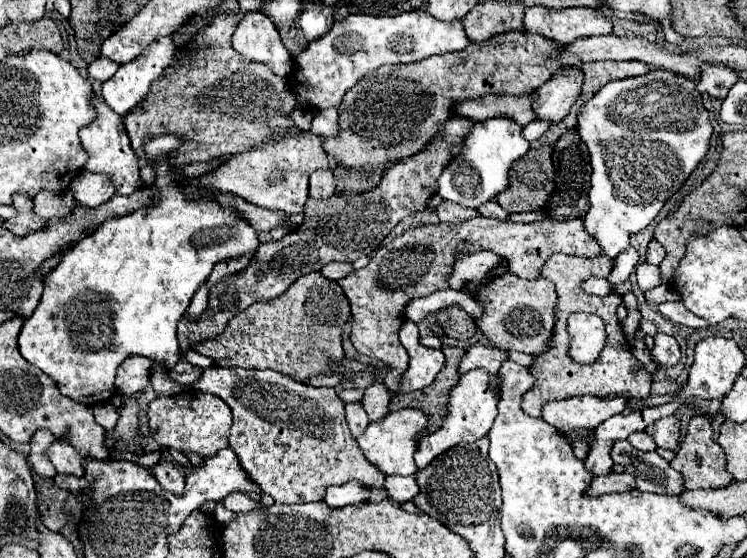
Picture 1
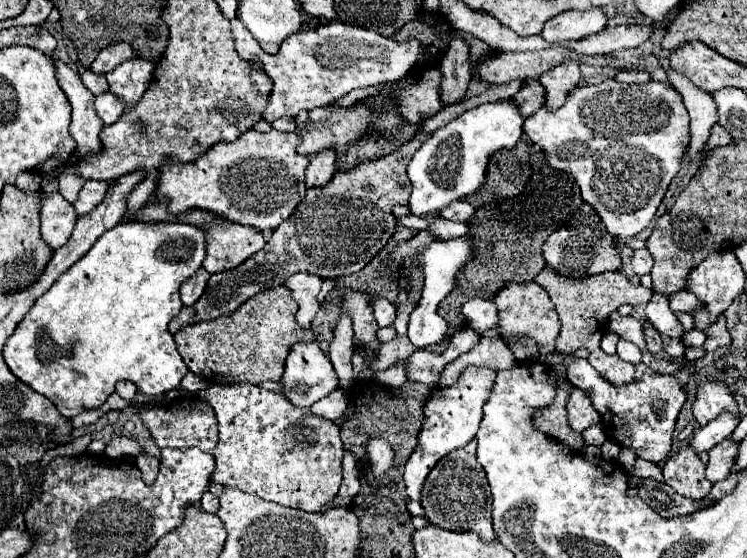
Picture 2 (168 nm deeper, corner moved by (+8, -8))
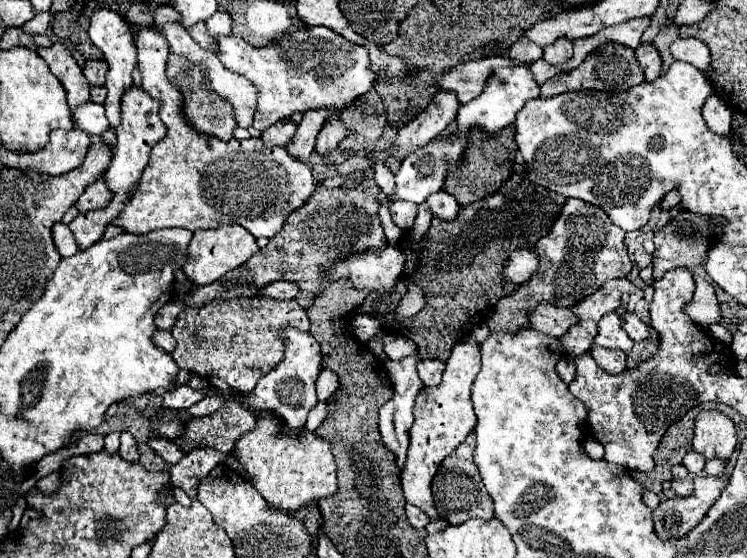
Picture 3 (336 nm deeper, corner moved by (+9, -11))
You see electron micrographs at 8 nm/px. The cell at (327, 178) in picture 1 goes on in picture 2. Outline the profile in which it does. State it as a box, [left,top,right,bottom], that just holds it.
[306,150,336,188]

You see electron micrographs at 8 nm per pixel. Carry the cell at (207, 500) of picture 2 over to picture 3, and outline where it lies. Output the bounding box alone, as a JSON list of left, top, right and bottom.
[235,417,337,511]

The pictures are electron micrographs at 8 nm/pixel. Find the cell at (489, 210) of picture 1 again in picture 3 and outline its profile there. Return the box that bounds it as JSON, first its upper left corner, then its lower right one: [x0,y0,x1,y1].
[427,191,459,219]

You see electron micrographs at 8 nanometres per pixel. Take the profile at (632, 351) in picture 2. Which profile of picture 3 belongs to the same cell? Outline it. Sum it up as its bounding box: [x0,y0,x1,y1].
[595,313,633,353]

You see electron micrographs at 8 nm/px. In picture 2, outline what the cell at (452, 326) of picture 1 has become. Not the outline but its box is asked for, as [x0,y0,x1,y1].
[430,152,584,352]

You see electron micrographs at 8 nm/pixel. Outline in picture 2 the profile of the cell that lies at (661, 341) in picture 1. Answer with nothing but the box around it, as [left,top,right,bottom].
[644,326,664,354]

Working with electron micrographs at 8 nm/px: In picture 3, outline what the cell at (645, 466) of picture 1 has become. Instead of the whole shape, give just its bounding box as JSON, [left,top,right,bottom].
[653,477,727,541]

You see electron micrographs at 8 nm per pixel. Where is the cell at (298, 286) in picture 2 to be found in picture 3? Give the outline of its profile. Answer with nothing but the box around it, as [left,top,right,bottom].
[257,281,299,299]

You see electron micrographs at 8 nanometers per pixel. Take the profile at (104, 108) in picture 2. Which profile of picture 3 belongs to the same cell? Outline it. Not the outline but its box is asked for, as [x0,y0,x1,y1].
[73,103,109,135]

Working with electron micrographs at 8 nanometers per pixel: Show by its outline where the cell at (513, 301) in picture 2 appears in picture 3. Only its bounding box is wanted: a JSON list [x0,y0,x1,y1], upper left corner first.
[529,303,579,337]

